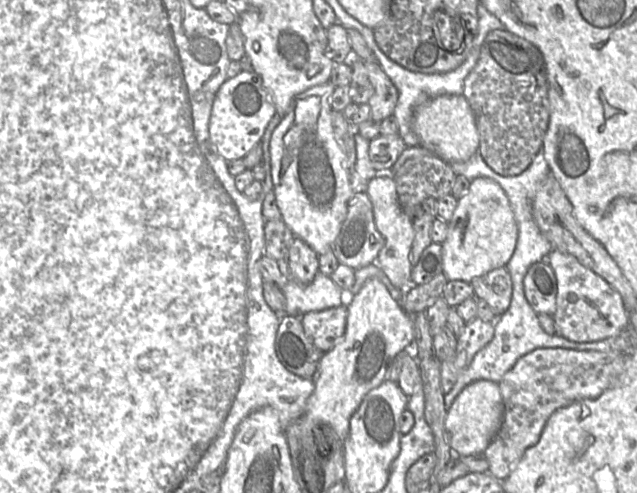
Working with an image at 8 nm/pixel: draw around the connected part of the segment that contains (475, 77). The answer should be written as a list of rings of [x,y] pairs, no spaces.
[[[499,29],[486,35],[477,63],[464,81],[463,96],[476,117],[478,152],[498,174],[521,174],[542,147],[550,115],[548,85],[542,68],[543,59],[535,45]]]

